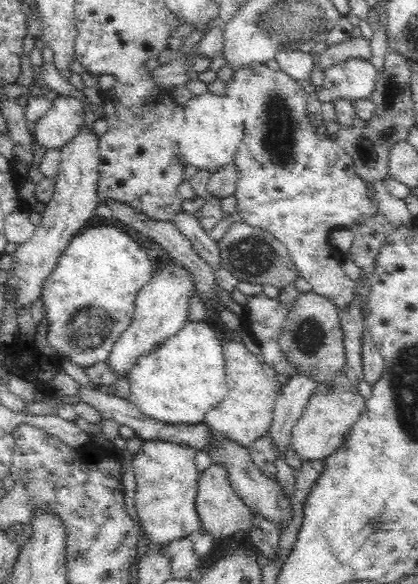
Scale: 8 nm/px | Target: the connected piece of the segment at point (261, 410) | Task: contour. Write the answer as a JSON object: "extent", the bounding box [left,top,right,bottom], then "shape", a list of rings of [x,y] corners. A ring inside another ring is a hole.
{"extent":[203,334,282,447],"shape":[[[229,334],[221,335],[221,339],[228,395],[216,407],[206,412],[203,423],[208,424],[210,430],[214,430],[216,434],[248,447],[250,443],[269,434],[275,403],[282,385],[264,372],[258,357],[253,355],[244,344],[234,341]]]}

